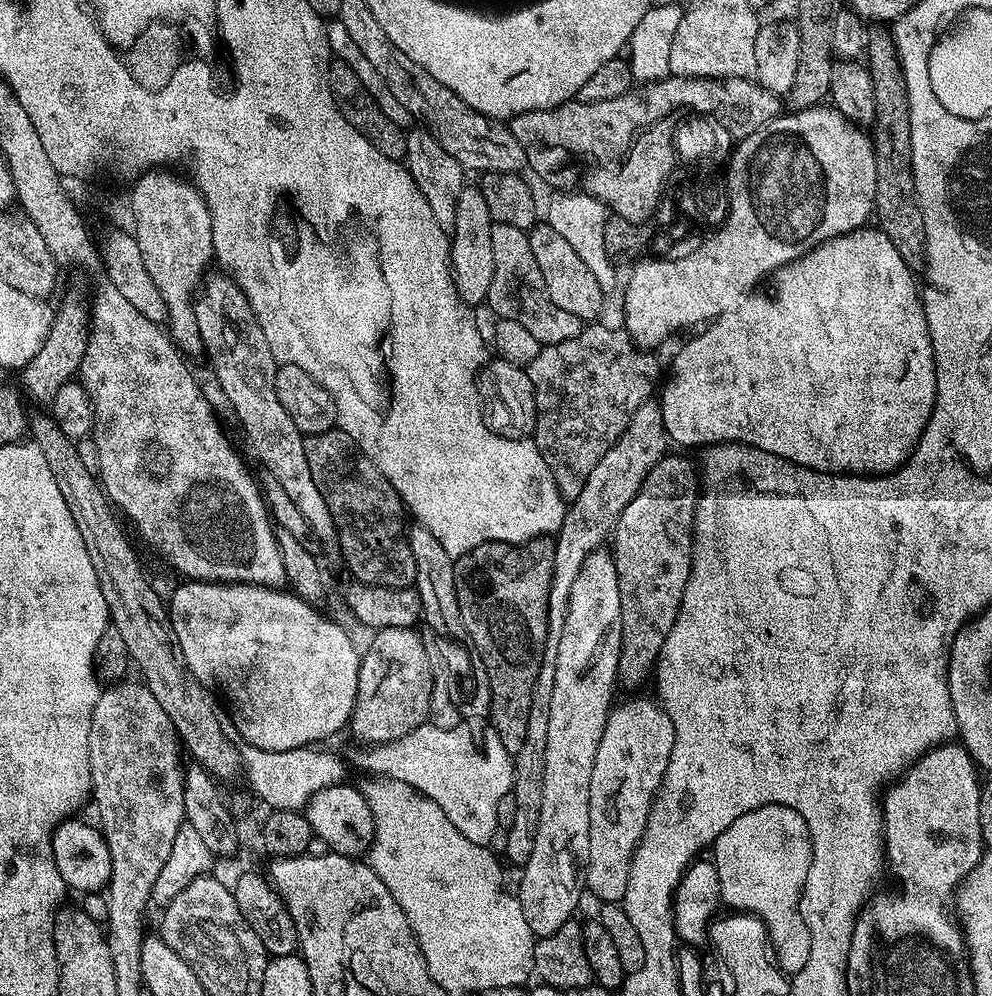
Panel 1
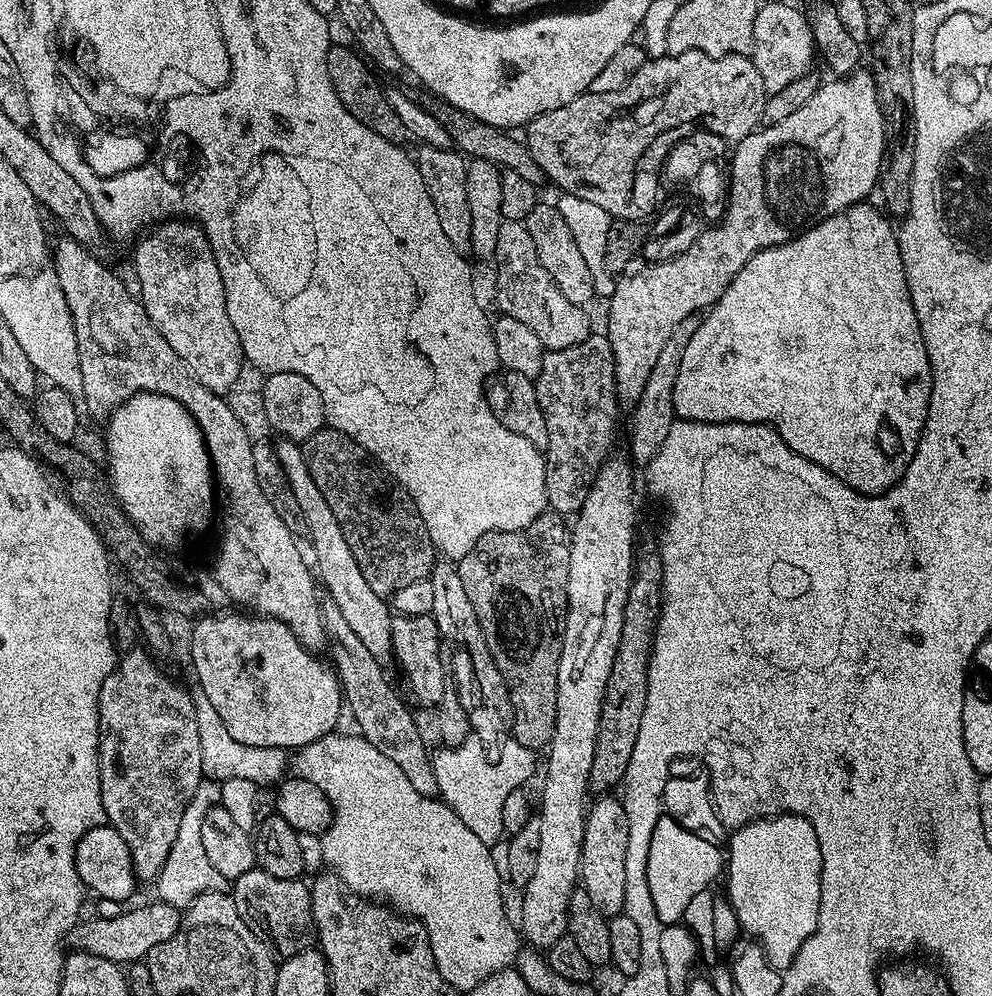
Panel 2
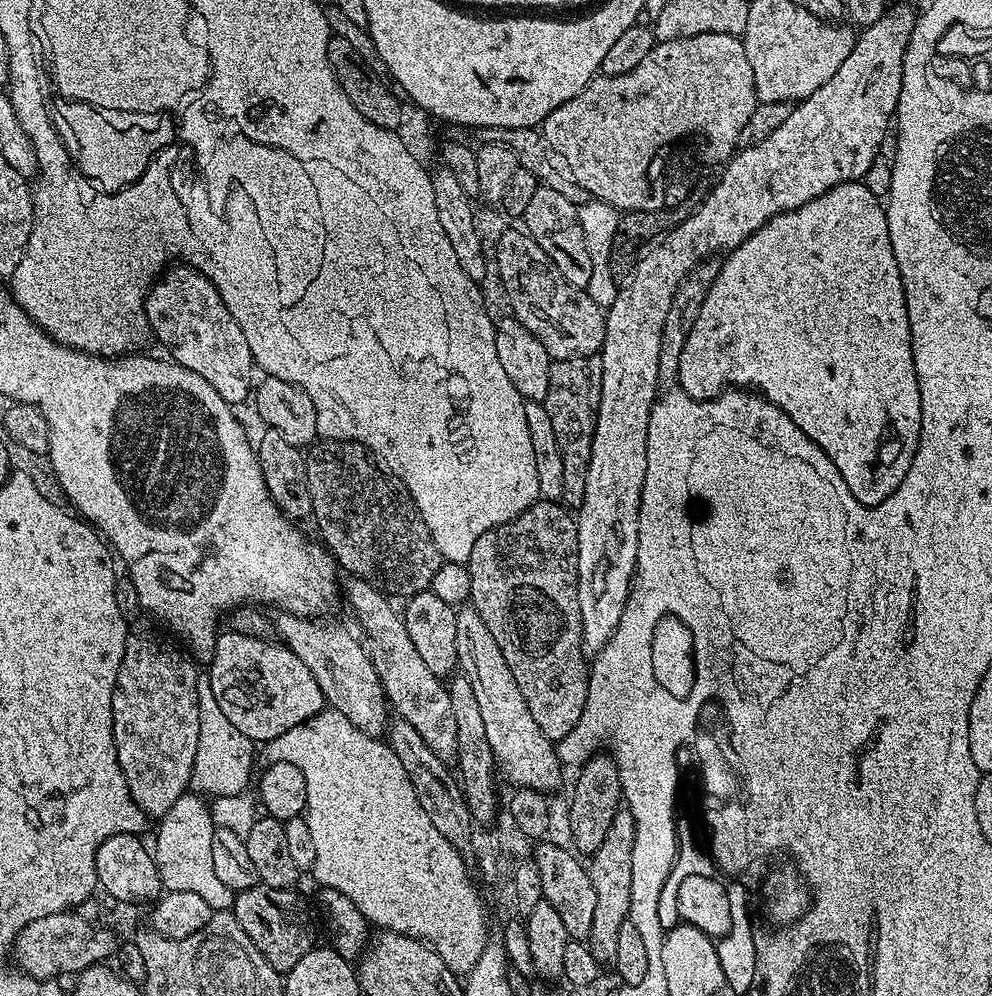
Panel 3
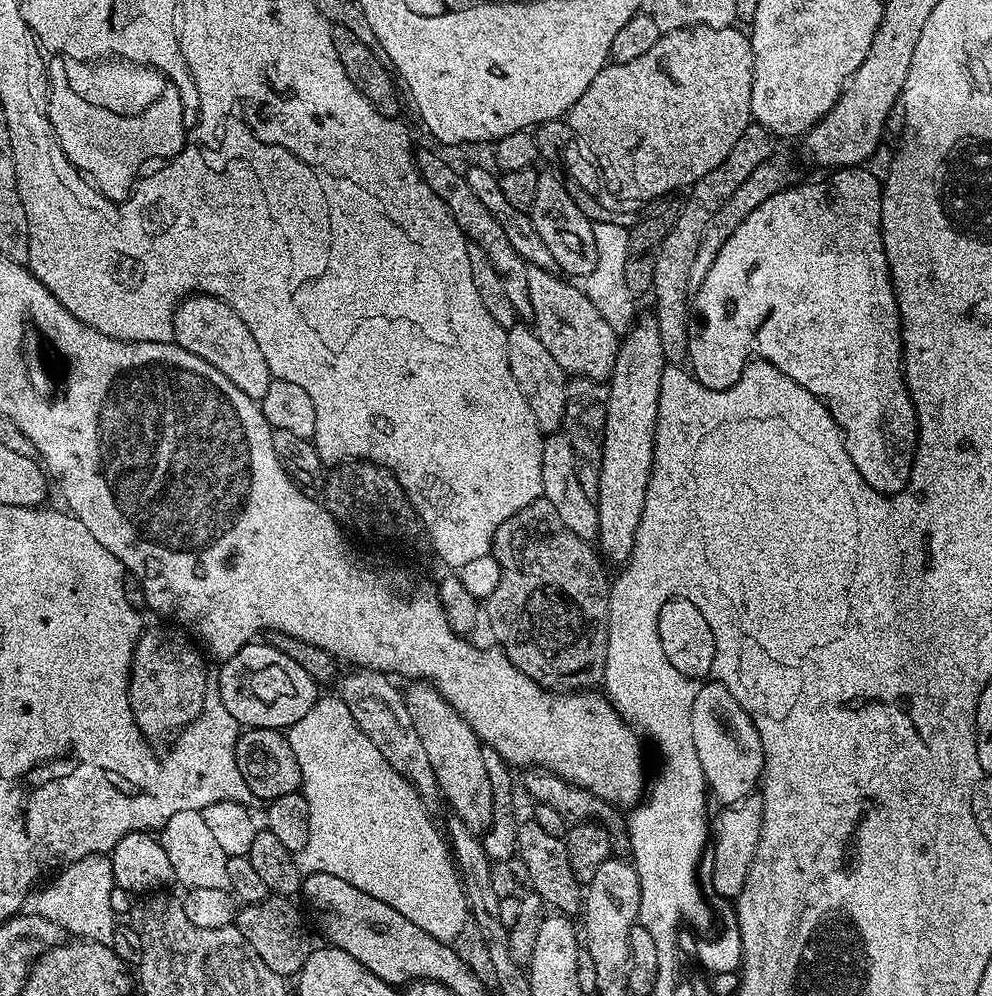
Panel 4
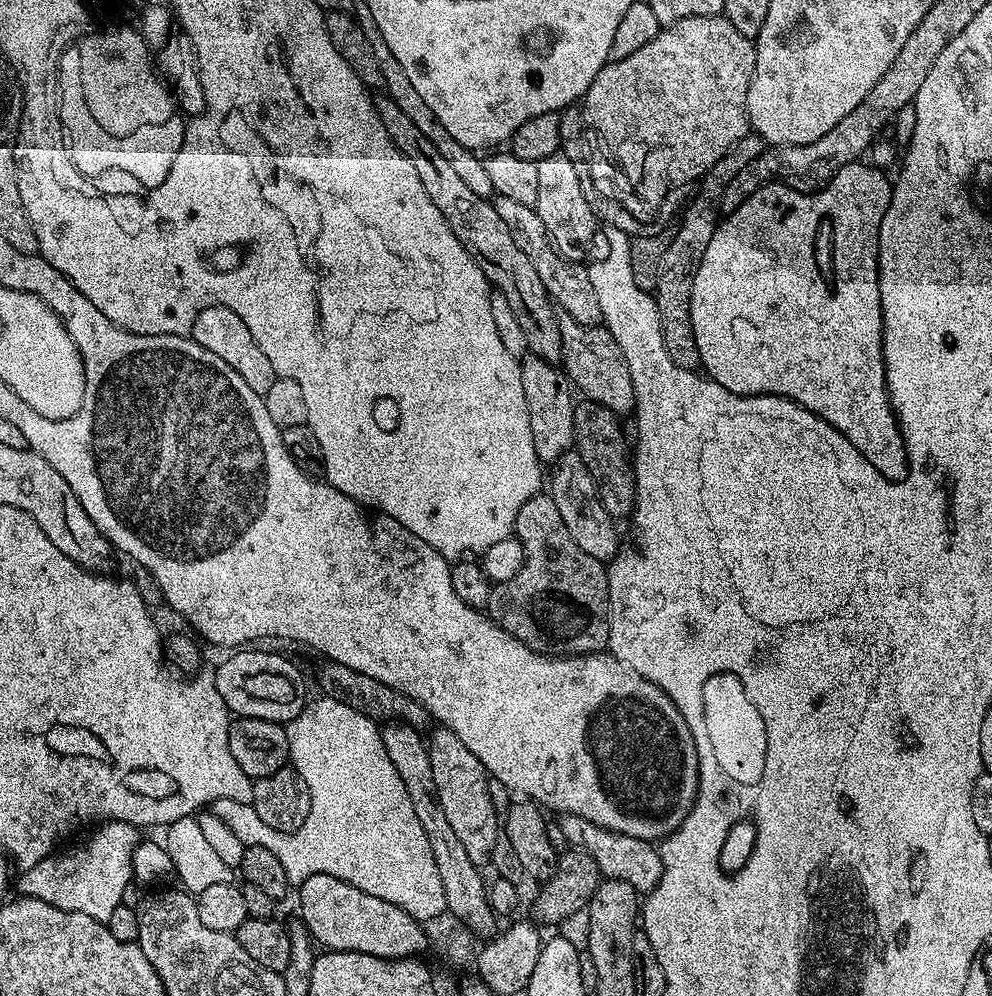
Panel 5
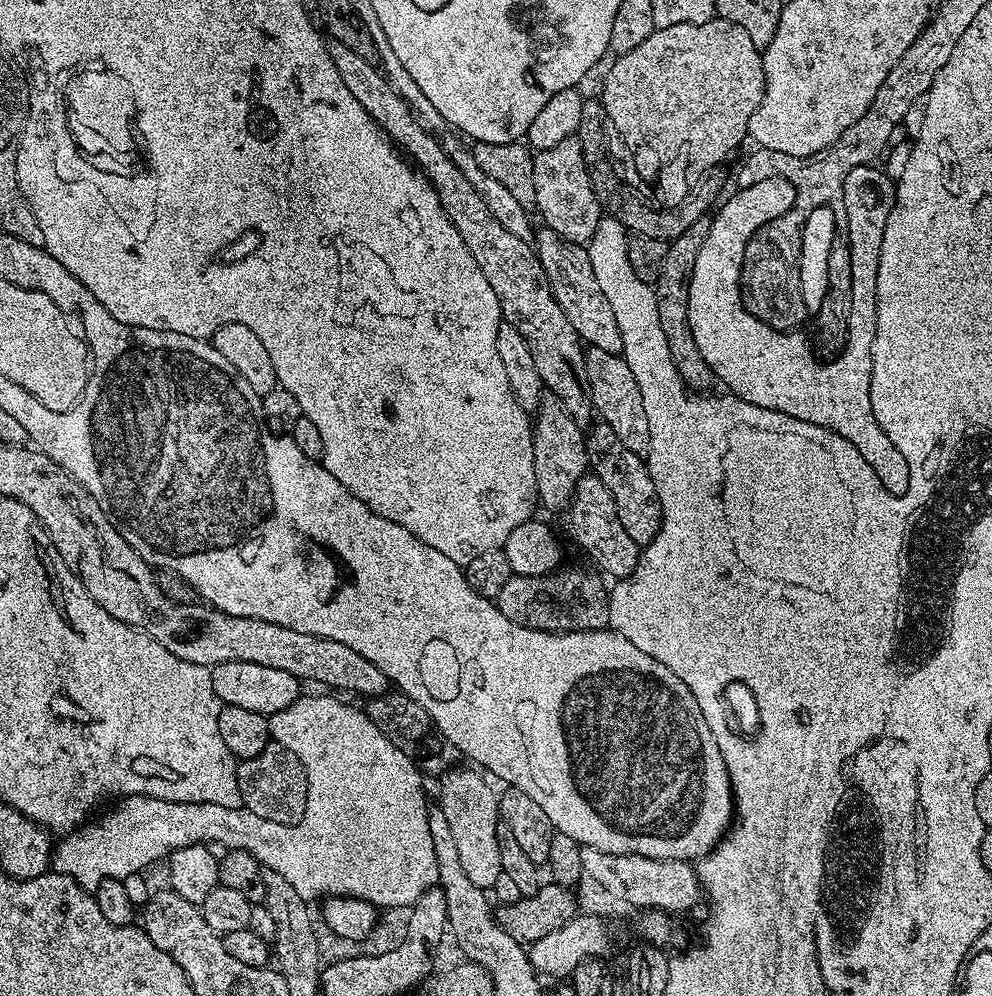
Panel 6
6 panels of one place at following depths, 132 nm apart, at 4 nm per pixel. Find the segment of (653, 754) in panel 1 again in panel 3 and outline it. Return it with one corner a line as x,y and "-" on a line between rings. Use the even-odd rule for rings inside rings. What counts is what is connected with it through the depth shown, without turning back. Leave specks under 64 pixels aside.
617,810
610,830
598,850
591,853
592,864
587,865
590,878
594,882
594,894
598,894
598,903
594,906
594,922
590,925
587,945
601,966
615,961
618,950
618,930
628,918
630,910
630,878
632,877
632,859
634,858
634,818
627,810

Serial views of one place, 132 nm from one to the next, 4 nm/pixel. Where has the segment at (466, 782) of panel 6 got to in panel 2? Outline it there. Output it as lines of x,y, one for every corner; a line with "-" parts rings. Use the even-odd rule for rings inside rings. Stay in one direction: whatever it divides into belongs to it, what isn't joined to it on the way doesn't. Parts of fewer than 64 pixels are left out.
280,438
277,441
274,447
278,454
278,462
284,467
284,477
294,498
298,498
300,516
306,518
308,523
306,536
307,539
312,539
312,552
316,555
314,568
323,591
324,588
328,591
325,592
327,599
333,600
338,610
342,610
346,623
354,629
354,634
358,634
358,639
370,649
370,654
374,654
374,658
382,662
391,661
393,613
390,611
389,601
383,596
374,594
374,590
370,590
370,586
366,583
366,578
362,578
362,570
358,570
358,561
354,559
354,553
346,543
346,534
342,534
342,526
338,526
338,518
334,518
334,510
330,510
326,498
322,498
322,490
318,490
314,477
310,475
310,466
306,466
303,447
295,440

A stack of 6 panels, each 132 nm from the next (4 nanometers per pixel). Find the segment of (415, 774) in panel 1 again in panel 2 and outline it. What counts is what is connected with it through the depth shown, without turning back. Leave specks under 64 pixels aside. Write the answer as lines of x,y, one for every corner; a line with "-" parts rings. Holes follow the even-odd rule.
470,734
460,745
444,746
440,751
433,753
432,769
435,774
436,789
439,797
445,804
450,805
458,818
465,822
466,826
486,845
495,845
504,836
504,826
502,822
502,807
507,796
521,789
536,772
535,749
522,746
520,742
509,735
501,735
502,738
495,740
494,745
491,740
479,735

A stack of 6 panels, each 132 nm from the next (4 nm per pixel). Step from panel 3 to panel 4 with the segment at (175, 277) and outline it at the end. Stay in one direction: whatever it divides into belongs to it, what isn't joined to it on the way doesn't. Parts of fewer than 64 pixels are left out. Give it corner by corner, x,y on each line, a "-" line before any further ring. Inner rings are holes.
193,294
179,301
172,314
171,339
179,348
190,350
190,354
206,358
214,370
222,370
246,398
258,402
266,390
270,390
274,377
270,366
266,366
263,350
258,347
258,342
254,342
254,334
246,330
246,322
234,314
232,307
216,296

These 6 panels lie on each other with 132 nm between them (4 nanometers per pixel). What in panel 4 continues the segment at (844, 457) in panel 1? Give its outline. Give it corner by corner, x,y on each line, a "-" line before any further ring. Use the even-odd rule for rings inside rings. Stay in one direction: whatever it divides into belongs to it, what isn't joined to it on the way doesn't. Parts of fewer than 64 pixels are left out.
853,166
841,168
827,173
825,180
817,184
804,184
801,188
785,186
774,193
762,206
750,210
746,218
726,238
722,250
718,250
718,258
714,258
714,266
702,278
702,286
694,294
694,323
688,329
688,359
690,371
702,386
710,390
726,390
740,377
746,361
749,359
748,344
761,360
768,360
782,374
794,378
798,386
810,390
810,394
820,397
828,406
828,411
836,419
844,438
844,445
862,478
875,490
891,494
900,492
908,485
912,473
912,460
916,457
916,408
908,393
908,383
904,380
904,349
900,339
900,311
896,305
896,291
892,288
892,271
888,269
888,259
884,253
884,243
880,233
880,193
882,180
878,175
867,172
867,167

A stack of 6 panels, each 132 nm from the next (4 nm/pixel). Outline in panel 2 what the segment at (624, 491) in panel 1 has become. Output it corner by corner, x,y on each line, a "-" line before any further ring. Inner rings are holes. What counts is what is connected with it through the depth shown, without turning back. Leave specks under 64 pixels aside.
699,315
687,316
682,318
682,322
678,322
678,326
674,326
666,346
662,346
662,354
658,354
658,362
654,362
654,370
650,370
650,378
646,378
646,387
642,389
638,402
631,409
632,425
628,428
627,455
637,465
640,463
640,466
647,466
654,454
658,454
662,442
666,442
666,434
670,434
672,421
677,419
674,410
674,381
678,378
678,366
682,366
682,354
690,338
694,338
694,330
698,330
700,322

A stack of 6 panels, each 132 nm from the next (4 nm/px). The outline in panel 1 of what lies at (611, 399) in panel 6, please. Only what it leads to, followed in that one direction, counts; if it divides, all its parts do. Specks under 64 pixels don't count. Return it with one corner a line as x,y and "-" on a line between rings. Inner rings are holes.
493,223
490,247
494,250
494,278
490,282
487,307
492,307
501,320
513,320
526,326
526,330
538,338
541,346
566,342
566,338
577,336
582,321
567,310
562,310
562,306
554,306
546,290
542,270
538,270
538,262
534,262
534,250
530,250
528,245
528,232
518,226

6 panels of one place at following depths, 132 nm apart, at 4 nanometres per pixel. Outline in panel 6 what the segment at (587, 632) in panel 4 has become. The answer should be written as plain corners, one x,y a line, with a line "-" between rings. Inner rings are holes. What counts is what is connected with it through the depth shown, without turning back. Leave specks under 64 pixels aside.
568,568
549,572
547,576
511,576
494,598
494,602
510,618
523,628
543,632
589,632
608,627
610,606
609,585
595,571
583,572
580,568

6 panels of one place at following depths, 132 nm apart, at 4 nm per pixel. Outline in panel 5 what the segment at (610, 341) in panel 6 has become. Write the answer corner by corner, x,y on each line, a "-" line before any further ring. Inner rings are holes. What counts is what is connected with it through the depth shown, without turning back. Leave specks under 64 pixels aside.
496,196
494,203
498,210
498,218
502,218
502,222
506,222
518,250
522,250
522,254
526,254
530,258
530,262
534,262
534,270
538,273
538,278
542,278
542,286
546,286
553,305
563,315
574,318
574,322
578,322
582,326
600,324
602,306
598,306
598,294
594,291
594,285
590,283
587,267
574,260
565,260
556,251
552,240
548,237
546,226
542,226
542,218
538,218
535,208
522,206
522,202
513,202
511,198
505,196

